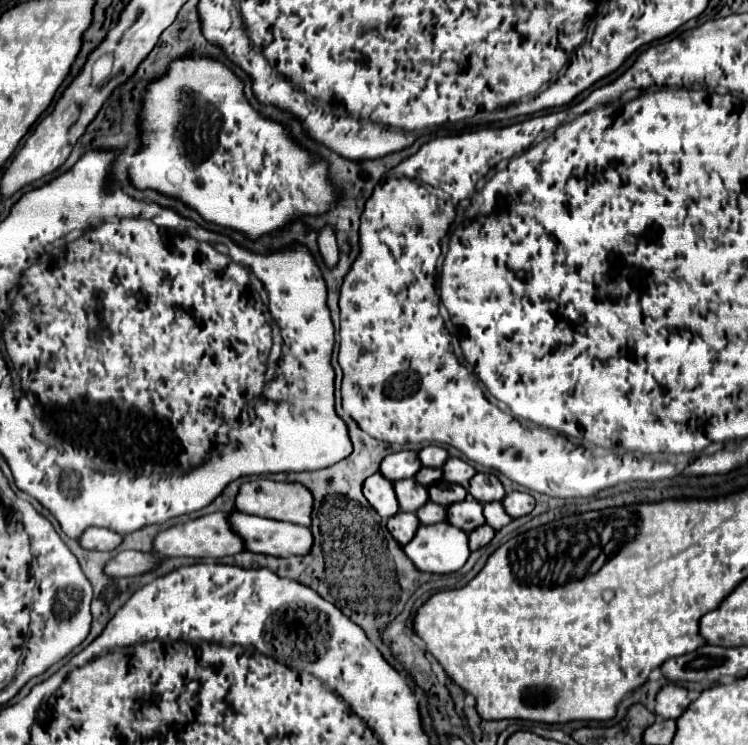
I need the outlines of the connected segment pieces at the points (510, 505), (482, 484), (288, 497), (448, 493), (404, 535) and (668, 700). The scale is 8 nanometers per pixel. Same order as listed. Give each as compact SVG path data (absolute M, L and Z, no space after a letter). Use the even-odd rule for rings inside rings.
M510 492L502 502L506 502L506 512L512 518L520 518L524 514L530 514L534 510L534 498L526 492Z
M476 474L470 482L468 492L480 502L480 504L488 504L488 502L500 502L506 496L506 490L502 486L502 482L494 476L494 474Z
M268 478L244 482L238 496L236 496L236 510L244 514L254 514L272 520L284 520L292 524L310 526L312 524L312 510L314 510L314 496L312 492L298 482L274 482Z
M440 480L440 484L432 484L432 488L428 488L428 494L430 494L432 502L442 504L442 506L462 502L468 496L466 488L462 488L458 484L452 484L452 482L446 482L446 480Z
M398 512L396 516L392 516L388 520L388 530L390 534L404 546L412 540L412 536L416 534L420 526L420 520L416 514L408 514L408 512Z
M664 686L658 696L656 696L656 708L654 708L654 714L658 718L664 718L664 720L670 720L670 718L678 718L686 708L688 708L690 700L686 696L686 690L680 688L680 686Z

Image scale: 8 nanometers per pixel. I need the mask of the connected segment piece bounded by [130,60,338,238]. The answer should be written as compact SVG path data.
M180 60L180 64L172 66L172 72L168 72L168 76L164 80L158 80L156 84L152 84L152 88L148 88L148 96L144 96L144 108L142 108L142 150L140 154L134 156L134 162L130 166L130 178L134 182L136 188L144 190L144 188L154 188L158 192L164 192L168 196L176 196L182 202L186 202L188 206L196 208L200 212L200 216L204 220L216 222L220 226L228 226L240 232L246 232L250 238L260 238L266 232L274 232L278 228L282 228L286 222L302 216L302 214L322 214L326 212L332 202L338 198L338 192L334 190L334 186L330 184L328 176L328 168L324 162L320 162L318 158L310 156L306 150L298 148L286 134L286 130L270 120L264 120L244 98L242 94L242 82L236 78L236 74L232 70L228 70L224 64L214 62L214 60Z

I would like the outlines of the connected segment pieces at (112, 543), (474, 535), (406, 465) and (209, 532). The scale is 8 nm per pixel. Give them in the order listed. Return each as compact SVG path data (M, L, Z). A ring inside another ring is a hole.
M88 528L80 536L80 544L88 550L98 550L98 552L112 552L122 544L122 536L118 532L112 532L108 528Z
M482 524L480 528L470 532L470 548L476 550L480 546L486 546L492 538L494 538L494 528L488 526L488 524Z
M402 450L402 452L390 454L380 464L380 472L392 482L402 480L402 478L414 478L420 468L422 468L420 458L412 450Z
M214 512L190 520L186 524L176 524L156 536L154 550L160 552L162 556L190 556L190 558L224 558L224 556L240 554L246 548L238 532L232 530L230 514L232 512Z

